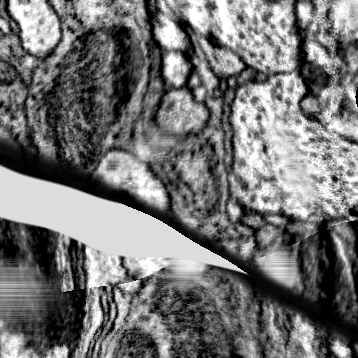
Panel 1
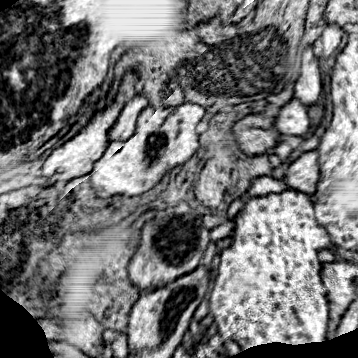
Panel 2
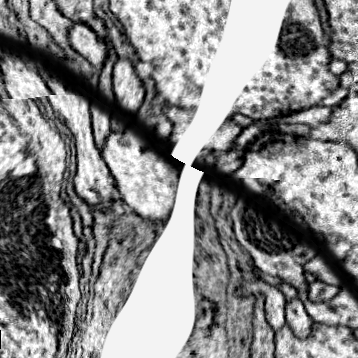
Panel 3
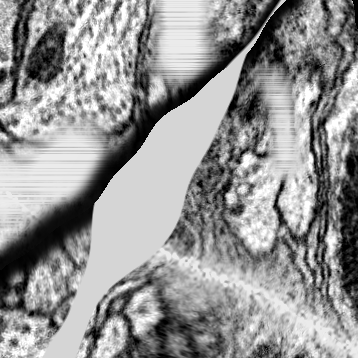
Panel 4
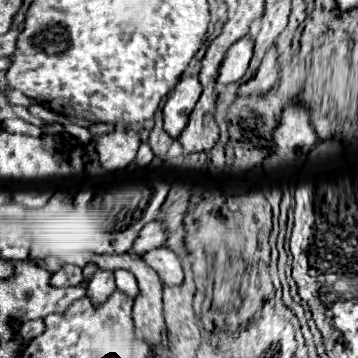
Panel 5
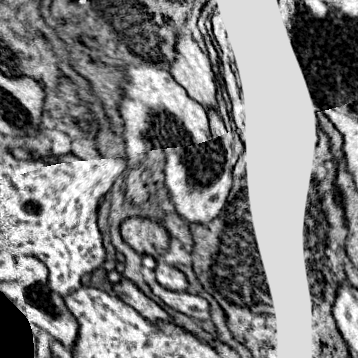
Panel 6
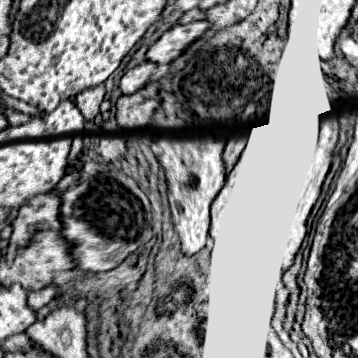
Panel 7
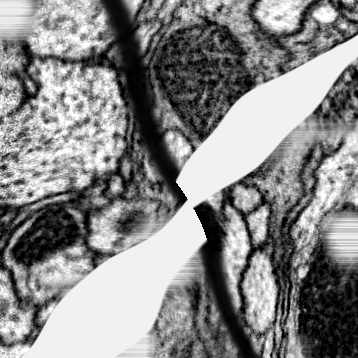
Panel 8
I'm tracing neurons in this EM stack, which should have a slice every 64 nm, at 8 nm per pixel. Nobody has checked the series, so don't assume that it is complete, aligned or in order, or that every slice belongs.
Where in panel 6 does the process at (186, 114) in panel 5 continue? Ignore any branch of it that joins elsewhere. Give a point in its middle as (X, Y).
(171, 278)

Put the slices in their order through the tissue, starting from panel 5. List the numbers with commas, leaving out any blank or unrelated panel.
5, 3, 4, 7, 2, 8, 1, 6

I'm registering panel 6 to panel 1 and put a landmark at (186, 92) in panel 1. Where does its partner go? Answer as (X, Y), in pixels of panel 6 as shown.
(152, 255)

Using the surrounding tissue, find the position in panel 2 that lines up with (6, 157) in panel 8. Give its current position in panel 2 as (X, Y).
(281, 305)

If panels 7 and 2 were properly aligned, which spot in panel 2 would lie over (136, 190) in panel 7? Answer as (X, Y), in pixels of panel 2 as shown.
(176, 204)

